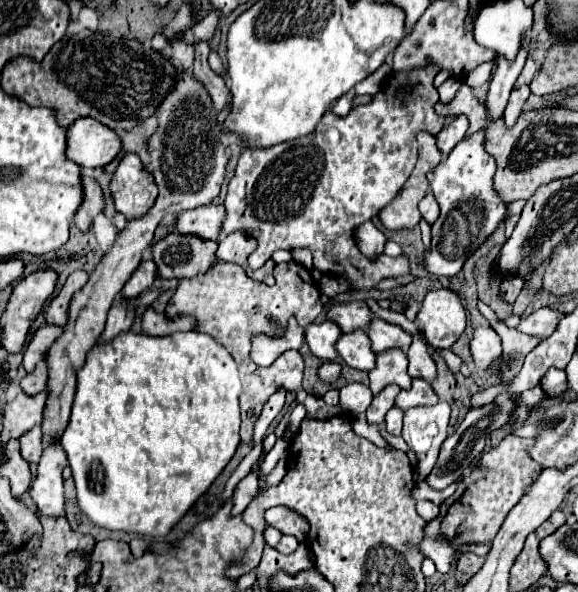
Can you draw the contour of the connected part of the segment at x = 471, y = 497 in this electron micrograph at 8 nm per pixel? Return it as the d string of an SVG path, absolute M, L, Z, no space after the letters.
M507 435L497 447L481 455L477 467L457 483L455 495L441 503L441 513L427 521L427 527L423 529L425 537L417 549L437 565L439 573L449 571L457 557L457 547L465 543L493 543L507 513L531 489L531 483L535 483L543 471L543 467L533 463L531 455L527 455L531 443L535 443L535 439Z

